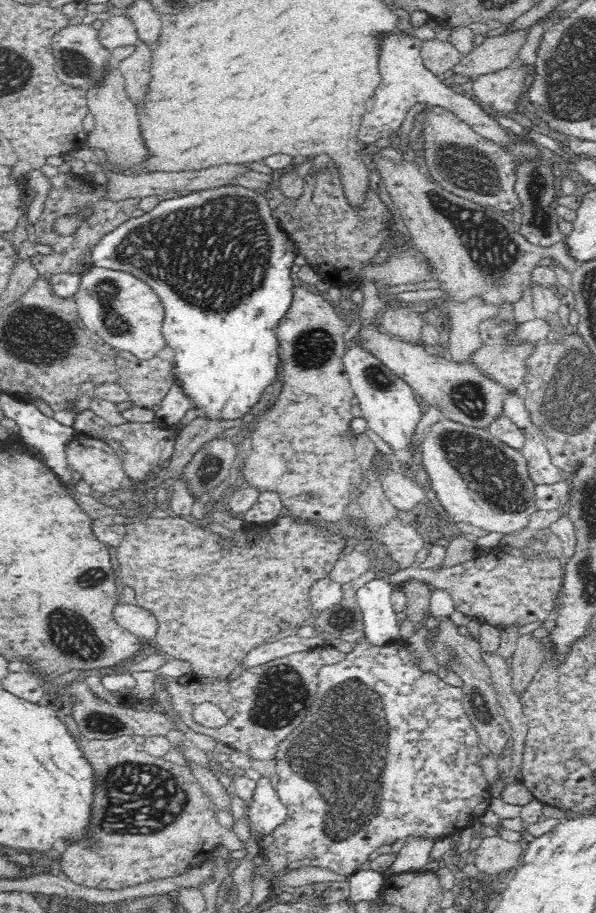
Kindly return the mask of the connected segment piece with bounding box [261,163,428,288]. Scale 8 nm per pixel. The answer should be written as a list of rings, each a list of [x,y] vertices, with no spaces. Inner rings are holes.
[[[336,164],[318,166],[303,182],[303,192],[298,198],[286,198],[278,187],[269,186],[261,192],[273,220],[289,238],[295,254],[303,256],[324,282],[338,288],[350,282],[361,282],[360,287],[364,282],[370,282],[385,288],[428,282],[428,260],[424,256],[406,256],[416,254],[416,246],[412,246],[398,230],[392,230],[399,218],[386,208],[382,195],[372,189],[372,185],[365,188],[363,201],[352,205],[344,193]],[[384,244],[392,250],[390,258],[386,262],[374,262],[376,252],[380,252]]]

